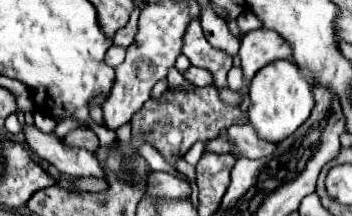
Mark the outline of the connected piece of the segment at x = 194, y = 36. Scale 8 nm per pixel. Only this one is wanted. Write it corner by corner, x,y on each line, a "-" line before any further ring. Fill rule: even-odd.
193,21
185,33
183,55
189,57
191,65
209,69
215,77
217,87
227,87
227,71
233,65
233,57
221,49
215,49
207,43
203,29
197,21

